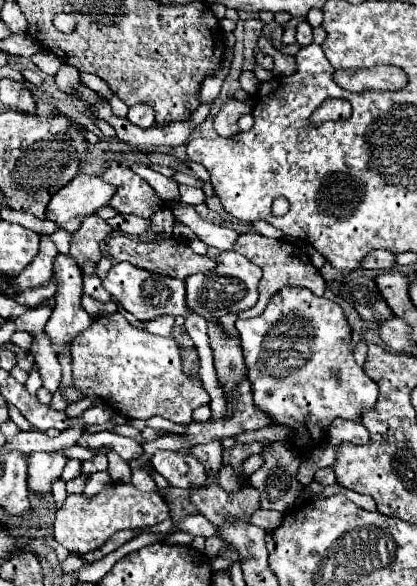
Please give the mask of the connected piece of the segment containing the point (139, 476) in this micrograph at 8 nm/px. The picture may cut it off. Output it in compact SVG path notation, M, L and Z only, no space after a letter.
M138 469L131 474L132 484L142 492L154 492L157 490L154 480L144 469Z

